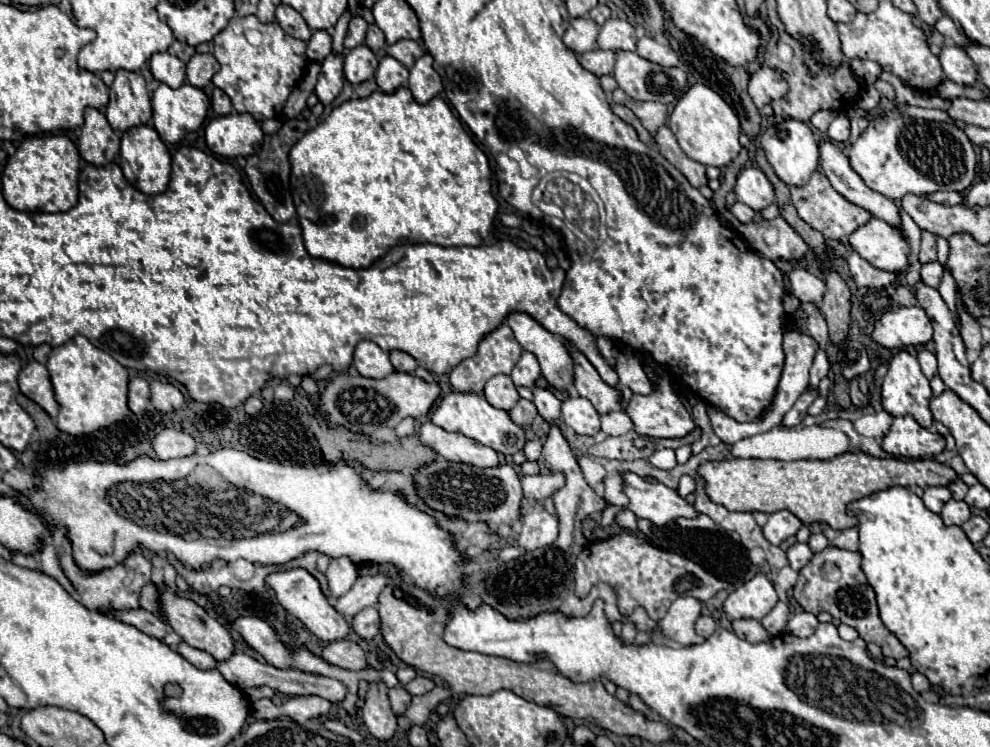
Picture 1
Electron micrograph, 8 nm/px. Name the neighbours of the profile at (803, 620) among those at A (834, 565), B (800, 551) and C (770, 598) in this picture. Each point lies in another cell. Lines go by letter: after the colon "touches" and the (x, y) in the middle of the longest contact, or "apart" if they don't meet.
A: touches (808, 611)
B: apart
C: apart

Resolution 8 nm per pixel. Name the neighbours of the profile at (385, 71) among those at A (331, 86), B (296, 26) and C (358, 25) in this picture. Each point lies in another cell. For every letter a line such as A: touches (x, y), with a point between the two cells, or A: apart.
A: apart
B: apart
C: apart

